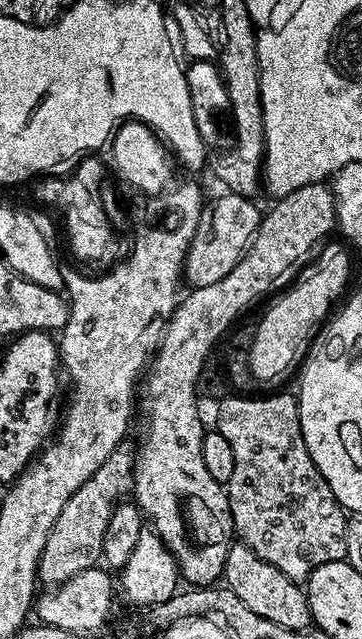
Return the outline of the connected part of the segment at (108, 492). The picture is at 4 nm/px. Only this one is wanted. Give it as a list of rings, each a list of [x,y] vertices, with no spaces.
[[[118,445],[113,455],[109,455],[99,470],[72,495],[69,503],[65,503],[57,523],[53,523],[53,531],[49,531],[49,539],[45,539],[45,551],[41,551],[38,580],[42,584],[44,581],[47,587],[58,587],[86,569],[96,568],[103,561],[109,519],[116,505],[126,498],[123,497],[126,493],[128,496],[132,492],[135,484],[136,454],[129,445]]]

